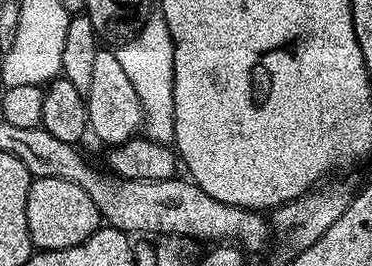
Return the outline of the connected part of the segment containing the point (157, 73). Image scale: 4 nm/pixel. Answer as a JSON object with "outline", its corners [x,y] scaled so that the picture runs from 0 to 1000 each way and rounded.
{"outline":[[[435,60],[403,68],[398,64],[363,124],[323,169],[331,177],[317,177],[315,199],[325,226],[325,256],[336,256],[336,286],[347,286],[347,305],[358,316],[358,346],[368,346],[379,376],[392,515],[414,534],[460,541],[470,530],[465,150]]]}

